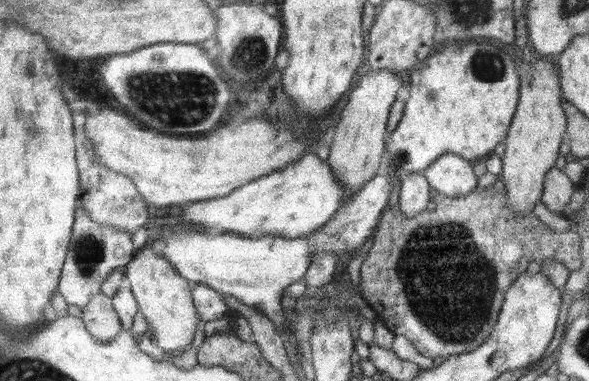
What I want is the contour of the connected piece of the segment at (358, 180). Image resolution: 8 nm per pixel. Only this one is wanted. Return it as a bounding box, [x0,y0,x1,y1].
[328,70,402,193]

